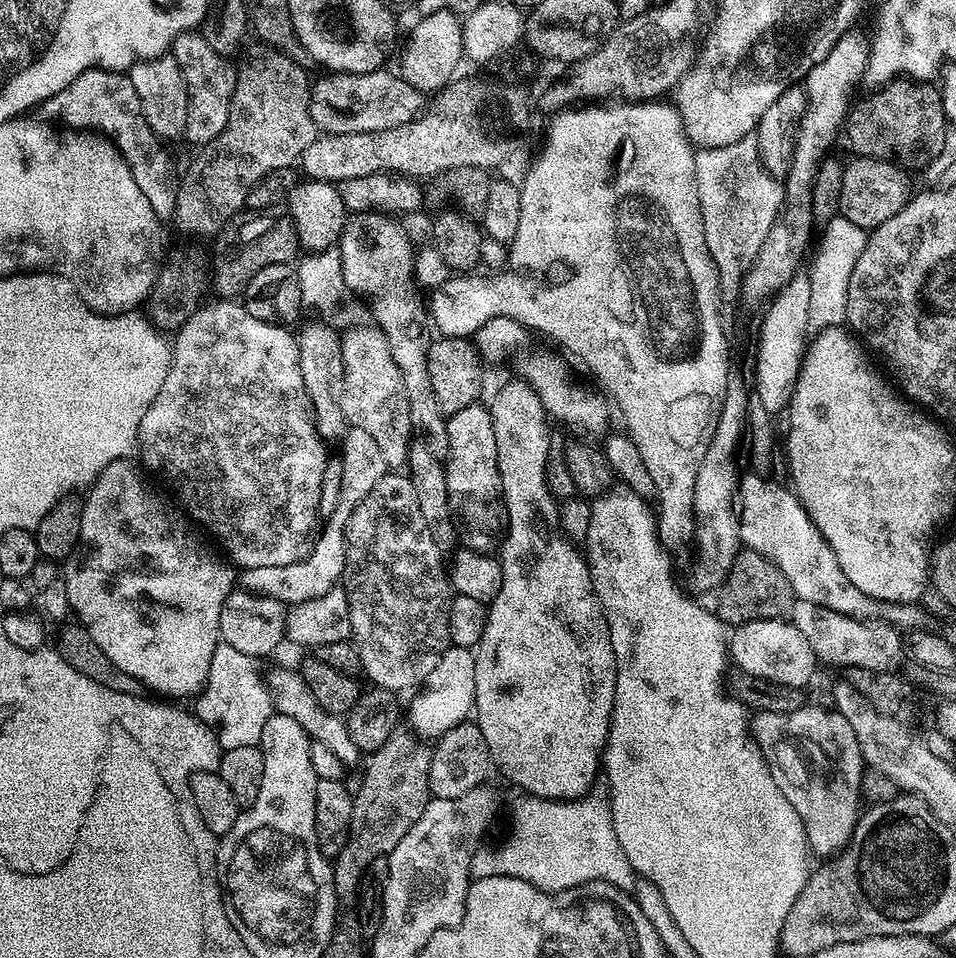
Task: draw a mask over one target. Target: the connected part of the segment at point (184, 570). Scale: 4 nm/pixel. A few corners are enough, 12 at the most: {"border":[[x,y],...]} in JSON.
{"border":[[132,458],[96,475],[75,619],[118,670],[203,692],[238,572]]}

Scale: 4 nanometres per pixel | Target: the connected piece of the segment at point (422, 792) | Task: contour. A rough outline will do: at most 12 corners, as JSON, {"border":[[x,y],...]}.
{"border":[[398,726],[367,753],[336,898],[402,842],[430,799],[432,748]]}

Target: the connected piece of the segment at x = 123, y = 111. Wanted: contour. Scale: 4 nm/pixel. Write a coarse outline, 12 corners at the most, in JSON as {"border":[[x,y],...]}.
{"border":[[87,68],[49,121],[111,140],[162,222],[178,172],[123,71]]}

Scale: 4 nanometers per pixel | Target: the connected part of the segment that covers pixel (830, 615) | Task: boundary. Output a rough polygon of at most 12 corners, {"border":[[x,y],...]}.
{"border":[[793,599],[790,623],[821,665],[899,669],[906,644],[883,622]]}

